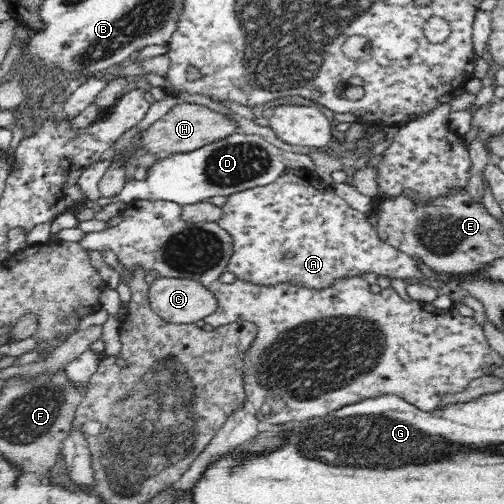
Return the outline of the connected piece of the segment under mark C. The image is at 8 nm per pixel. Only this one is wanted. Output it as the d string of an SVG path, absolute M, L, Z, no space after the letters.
M158 277L149 284L149 301L154 312L169 323L194 323L214 314L216 291L190 278Z

